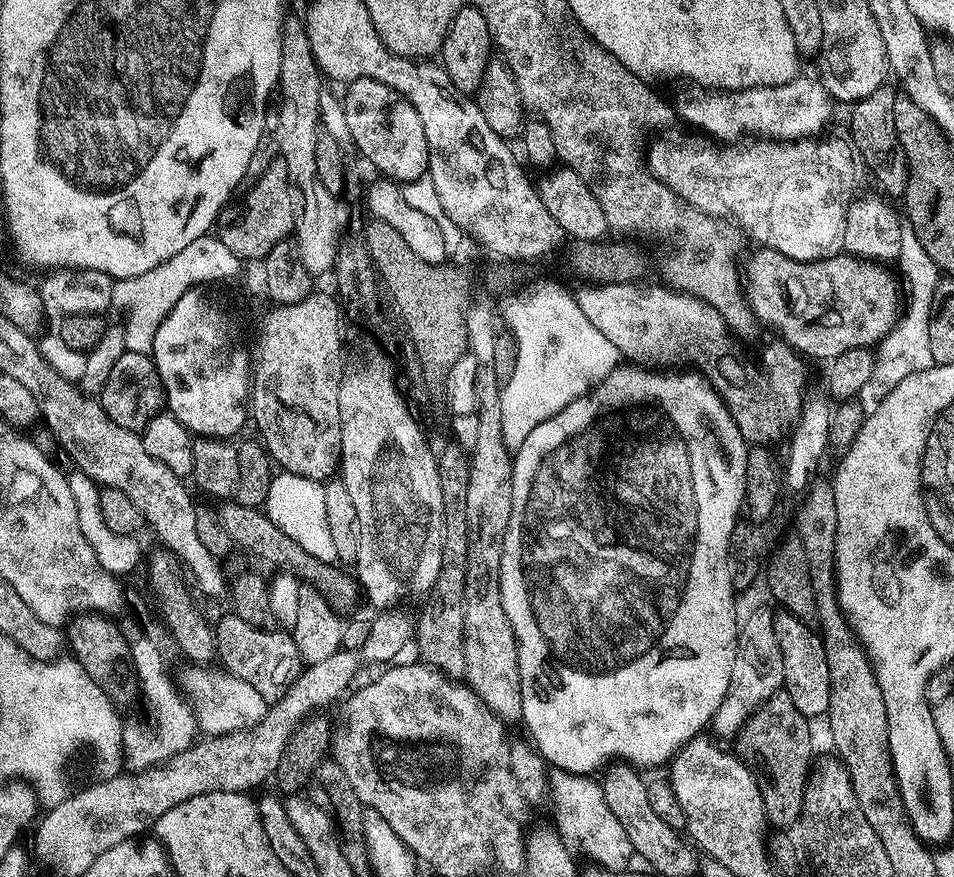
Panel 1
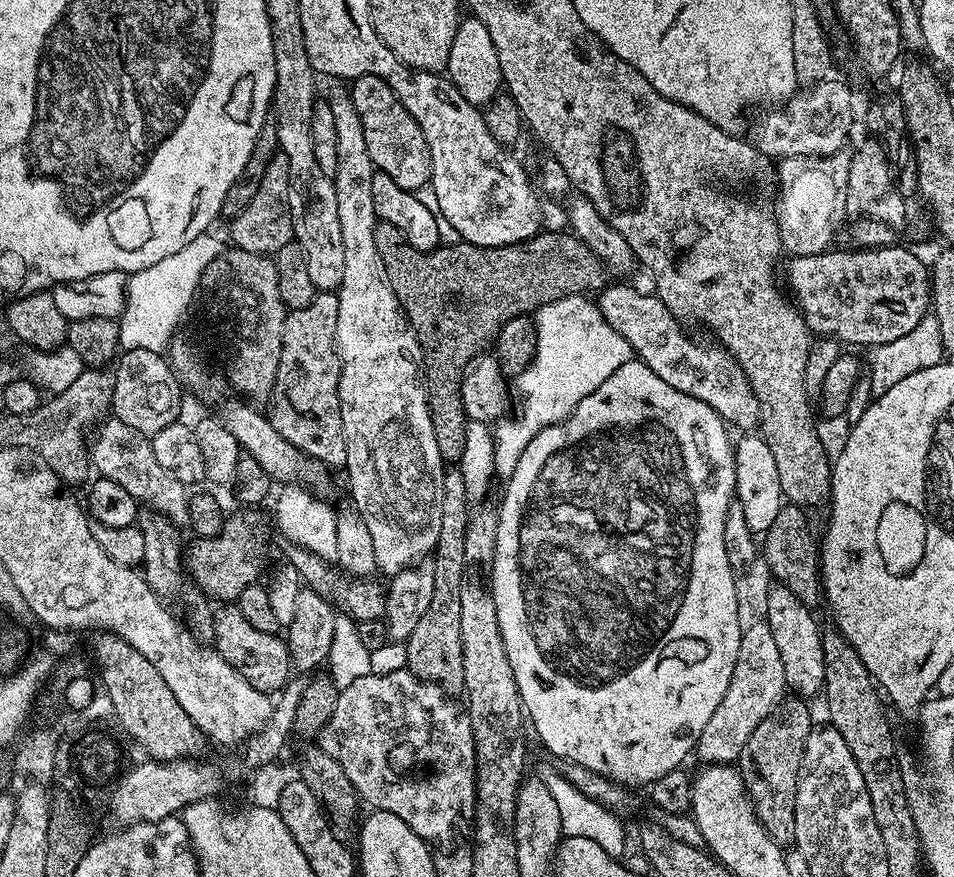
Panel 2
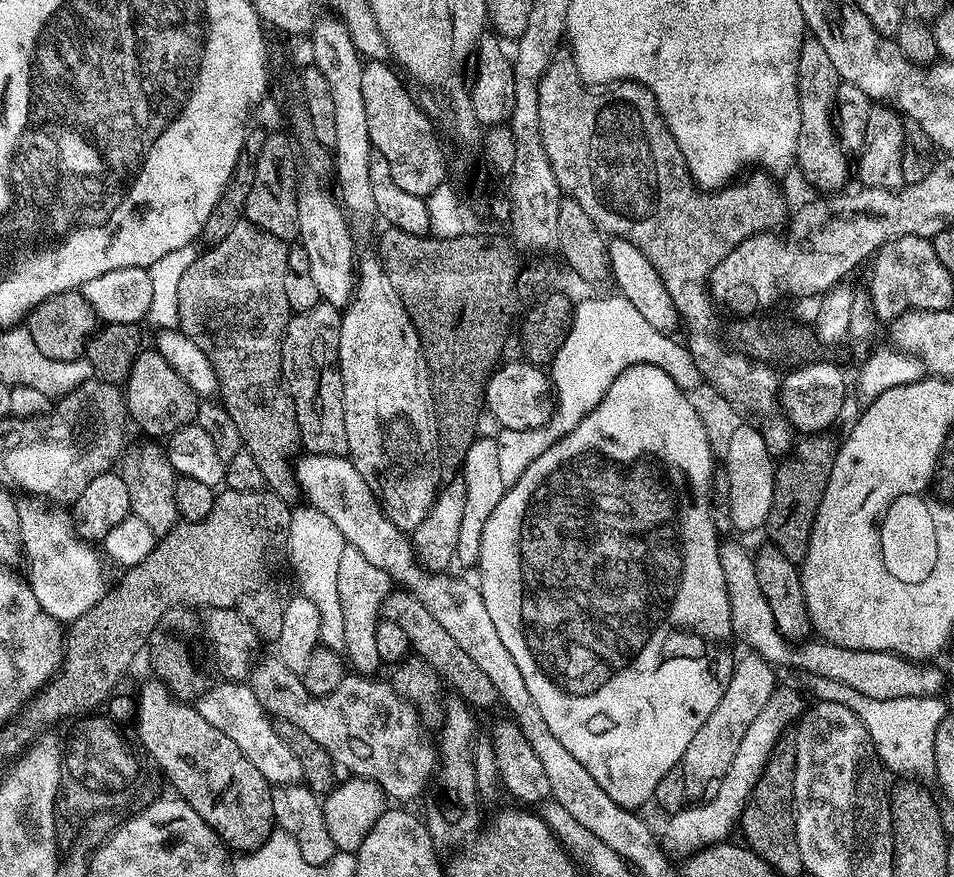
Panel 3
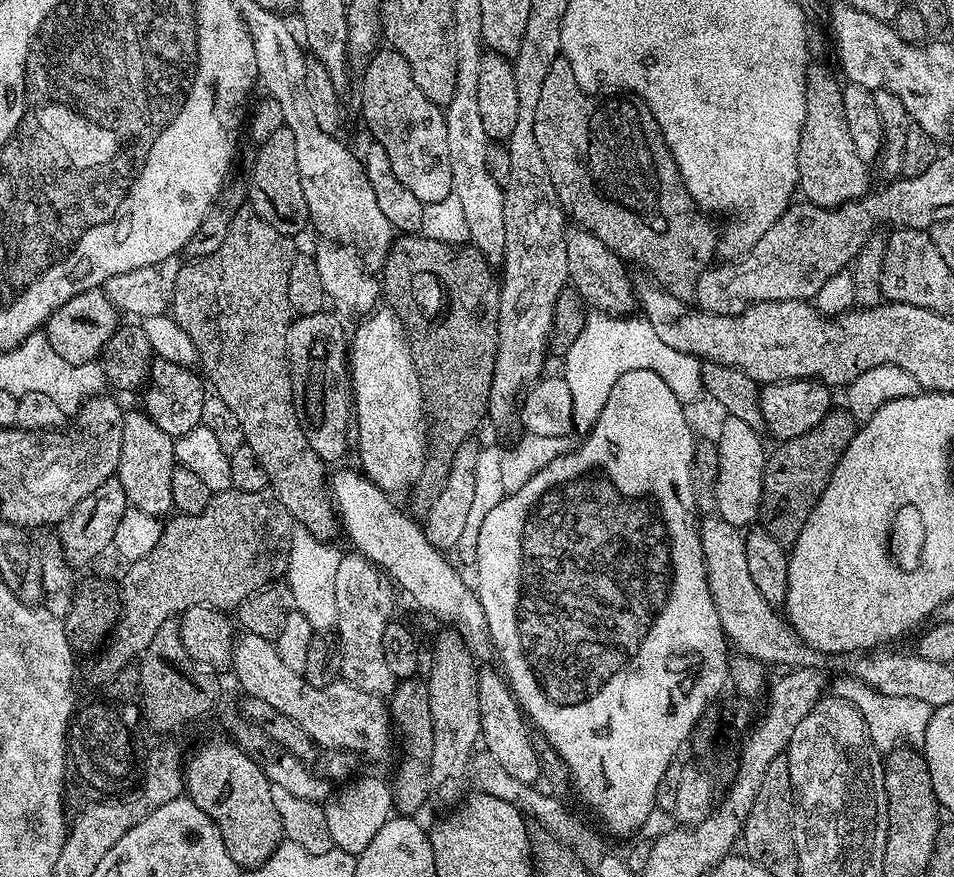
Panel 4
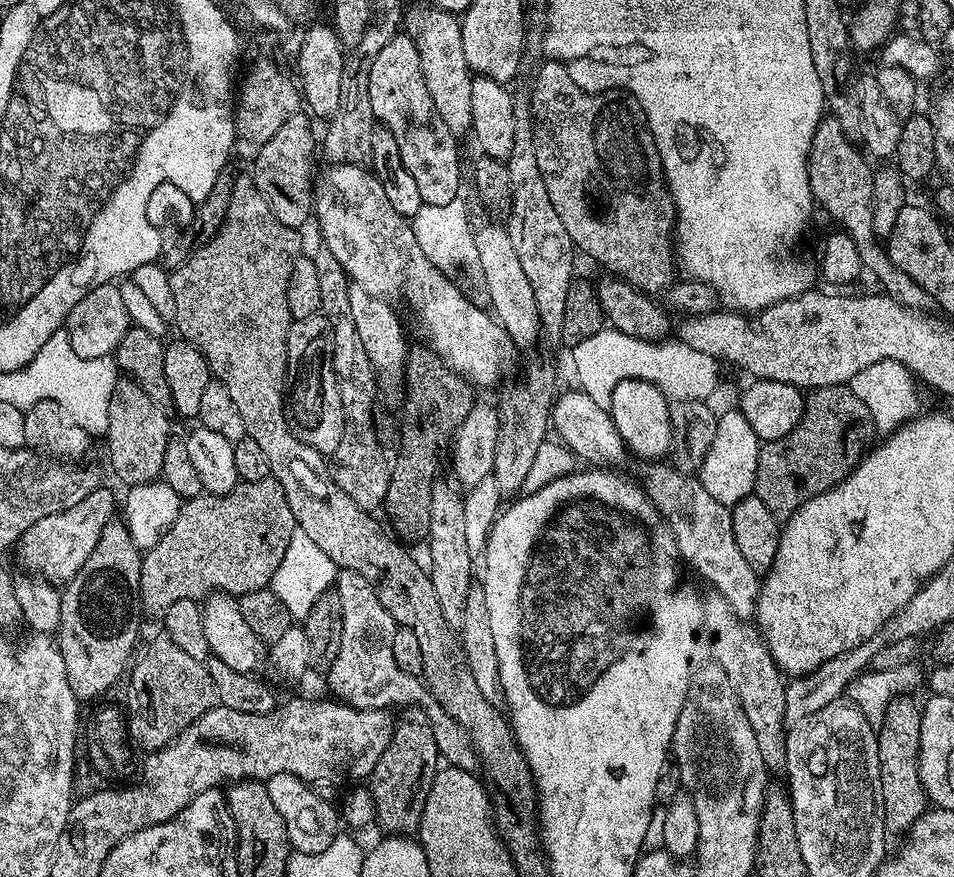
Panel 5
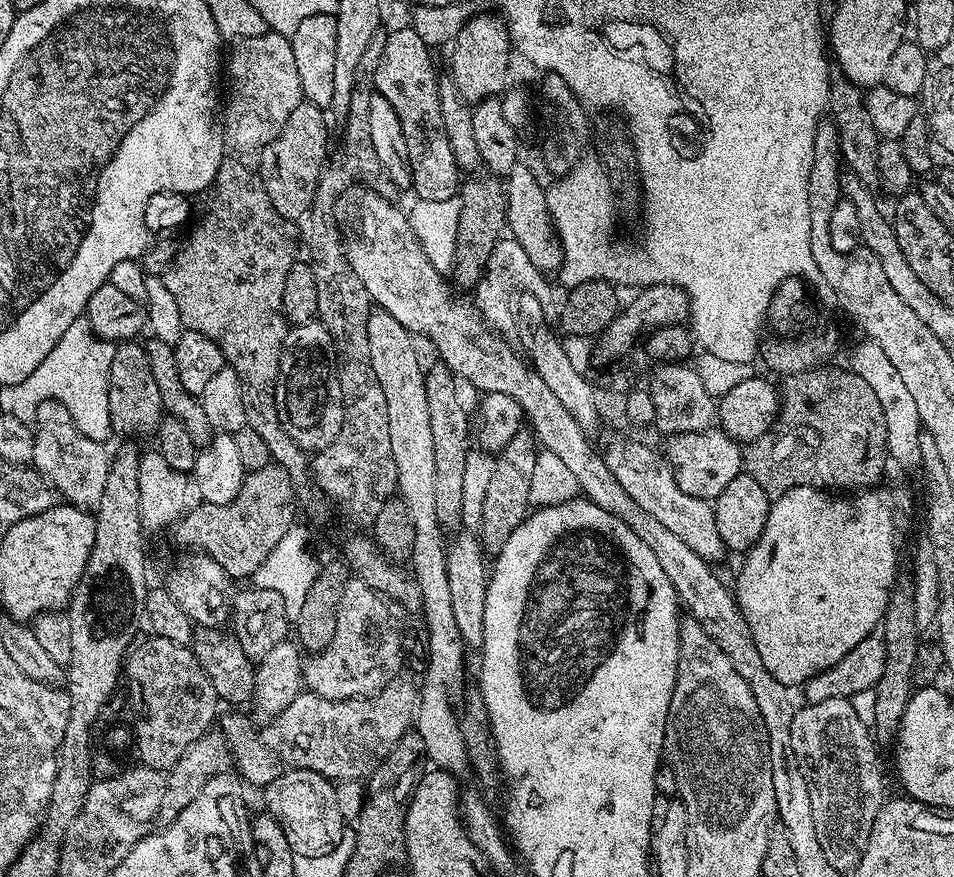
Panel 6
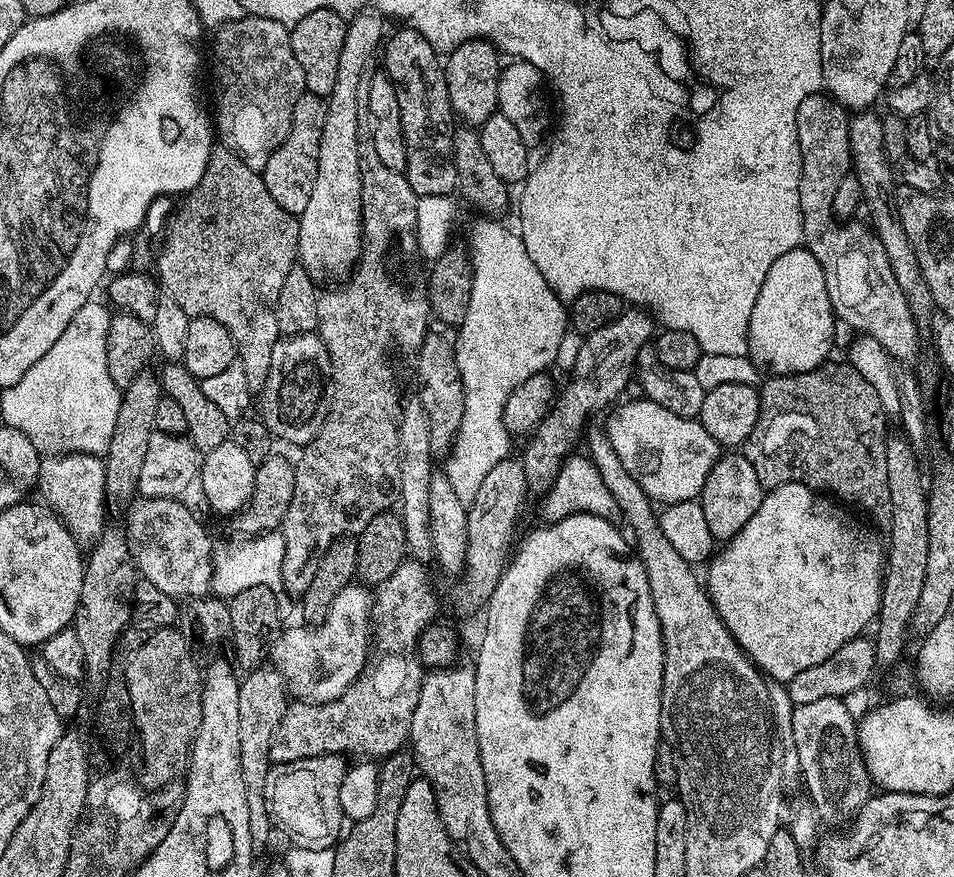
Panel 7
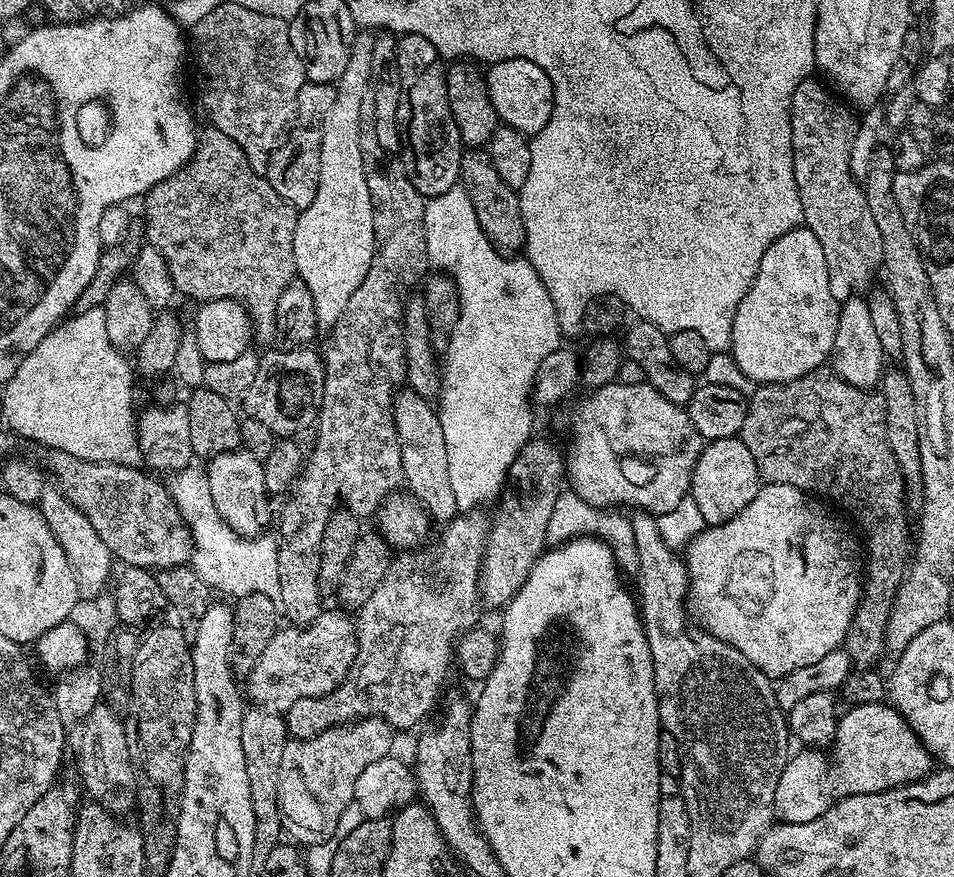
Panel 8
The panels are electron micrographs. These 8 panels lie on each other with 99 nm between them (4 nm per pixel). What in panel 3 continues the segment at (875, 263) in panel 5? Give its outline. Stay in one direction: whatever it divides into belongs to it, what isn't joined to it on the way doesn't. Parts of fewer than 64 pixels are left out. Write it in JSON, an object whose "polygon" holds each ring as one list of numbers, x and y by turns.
{"polygon":[[806,38,802,42,802,50,798,50,798,70,796,85,798,86,798,106,800,107,800,133,796,147,795,167,801,168,810,180,817,180,831,193,839,193,840,188,850,176,850,160,838,143,834,129,834,107,836,92,840,89,841,78,838,70,834,70,834,62,826,54,826,49,817,40]]}

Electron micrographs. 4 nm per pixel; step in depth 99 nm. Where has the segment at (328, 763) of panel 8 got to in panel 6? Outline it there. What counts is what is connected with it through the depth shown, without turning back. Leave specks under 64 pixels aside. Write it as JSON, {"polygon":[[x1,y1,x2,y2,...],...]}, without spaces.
{"polygon":[[289,768,276,775,263,789,267,815,273,816,286,834,292,851,297,856,330,854,346,834,346,821,338,810,337,785,314,770]]}

